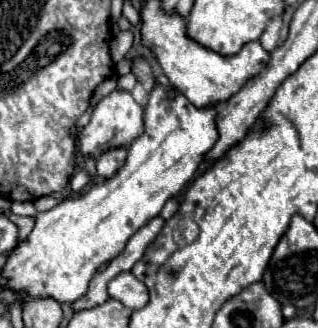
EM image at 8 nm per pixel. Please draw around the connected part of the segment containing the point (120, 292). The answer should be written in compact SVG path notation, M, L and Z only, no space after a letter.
M123 272L109 282L109 296L119 300L129 310L139 310L149 300L147 286L141 280L137 280L131 272Z

